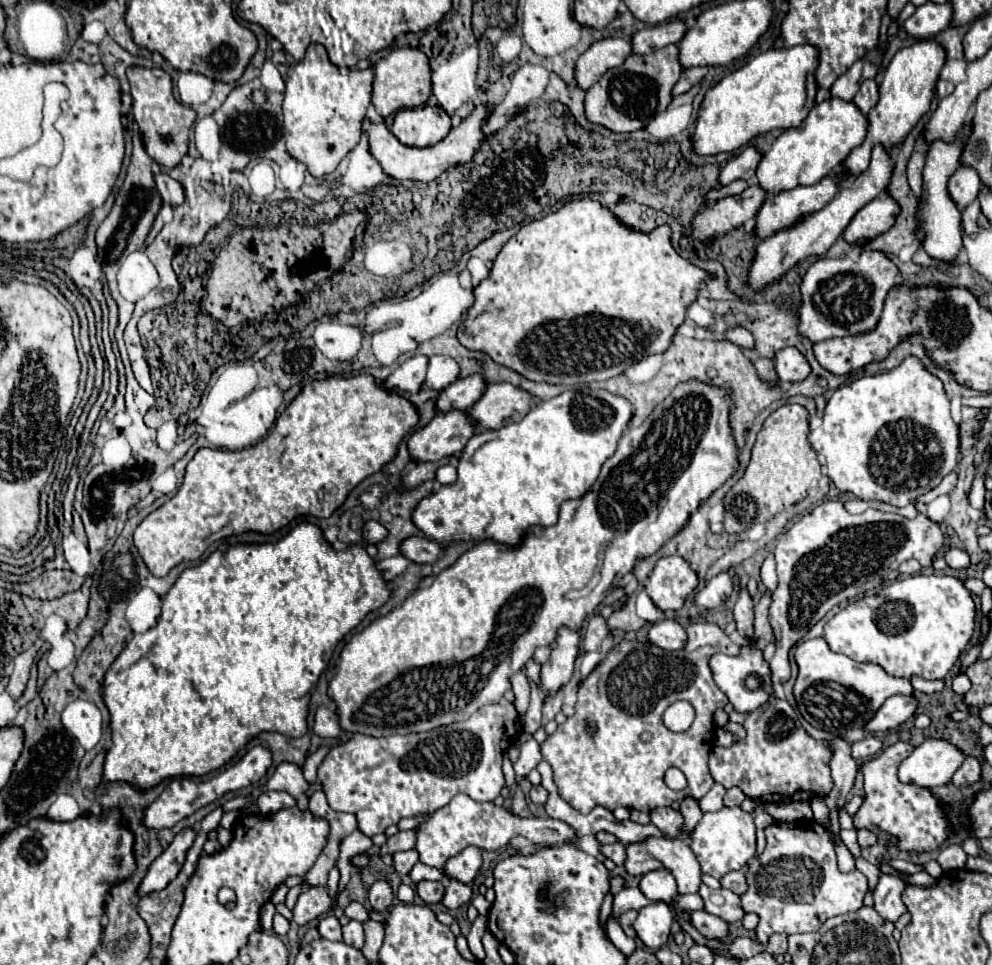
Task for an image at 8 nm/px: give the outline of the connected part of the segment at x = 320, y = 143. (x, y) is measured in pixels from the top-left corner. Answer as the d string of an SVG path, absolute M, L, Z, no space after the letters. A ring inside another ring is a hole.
M312 44L304 60L290 68L282 103L286 150L292 158L306 164L314 178L322 178L338 168L340 160L358 144L362 136L362 120L370 106L374 72L340 70L328 60L320 44Z

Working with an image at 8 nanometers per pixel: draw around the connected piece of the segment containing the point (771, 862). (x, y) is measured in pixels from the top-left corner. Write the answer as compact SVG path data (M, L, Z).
M816 820L774 822L766 830L766 848L758 856L760 872L742 894L742 910L758 914L760 922L754 928L758 944L766 944L772 934L800 934L818 932L822 922L830 916L854 912L862 908L868 890L862 872L840 872L836 866L836 852L828 832Z

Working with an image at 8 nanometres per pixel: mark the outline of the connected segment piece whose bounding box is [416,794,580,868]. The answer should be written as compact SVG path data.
M459 794L444 808L436 810L428 822L418 826L416 852L418 852L418 860L422 864L442 868L448 858L460 854L468 846L476 846L480 850L500 850L510 842L510 838L514 838L518 834L528 838L538 848L558 846L558 844L566 844L566 842L572 842L572 844L580 842L574 829L564 822L552 822L552 818L534 818L534 816L518 818L516 814L494 806L492 802L476 802L470 796Z

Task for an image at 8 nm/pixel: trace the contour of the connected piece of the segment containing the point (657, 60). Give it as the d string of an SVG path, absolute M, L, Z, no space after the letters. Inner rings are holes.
M670 44L646 56L628 56L626 62L618 68L608 70L588 92L584 100L584 110L588 122L600 124L612 132L634 132L646 126L656 114L664 112L670 104L672 86L682 74L678 62L678 46Z

